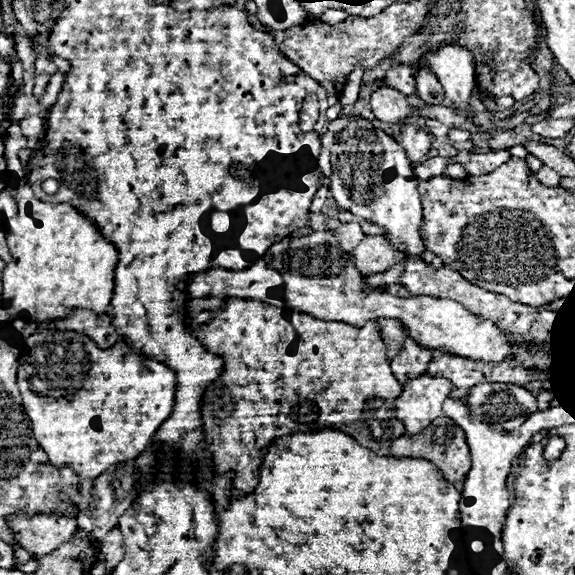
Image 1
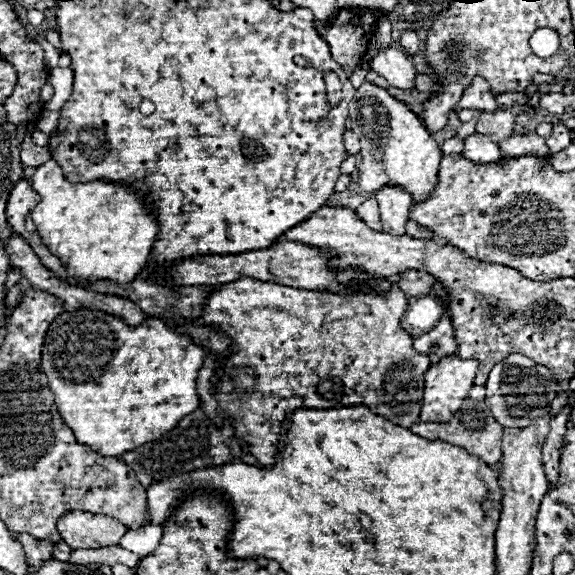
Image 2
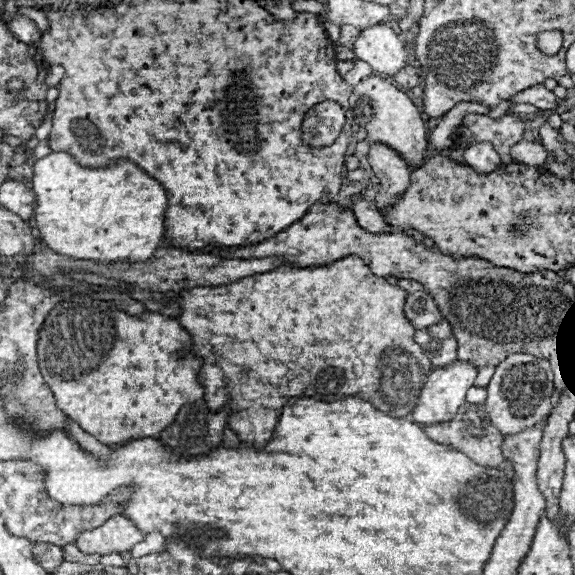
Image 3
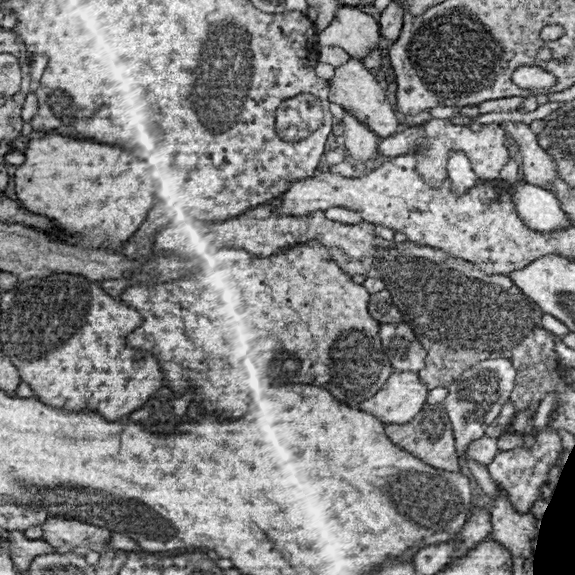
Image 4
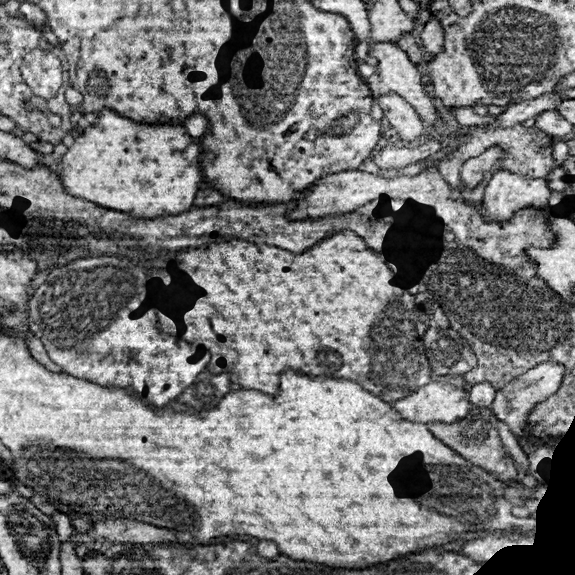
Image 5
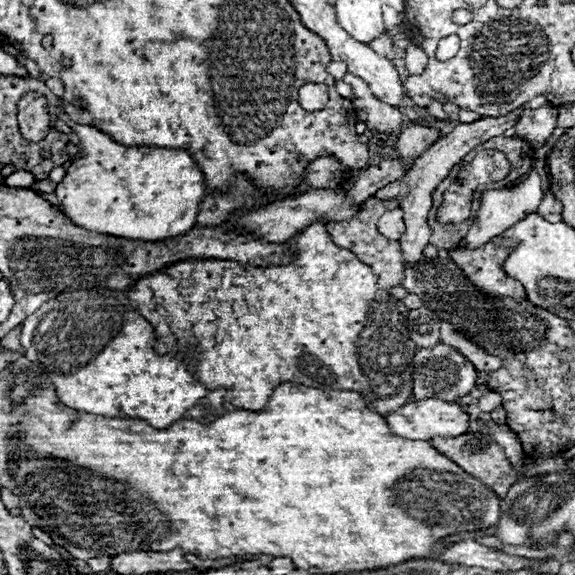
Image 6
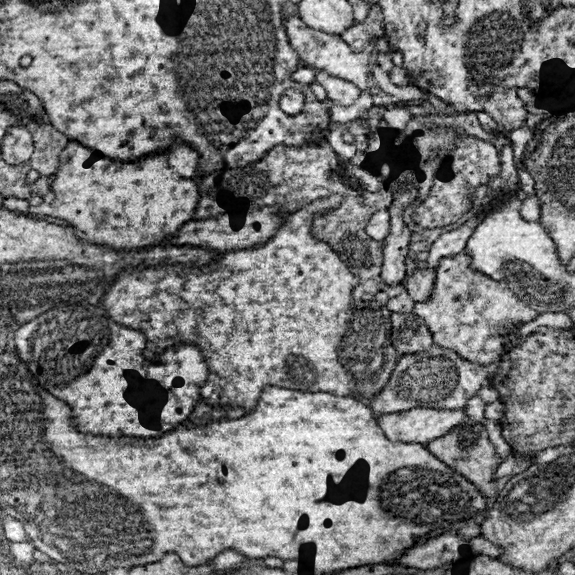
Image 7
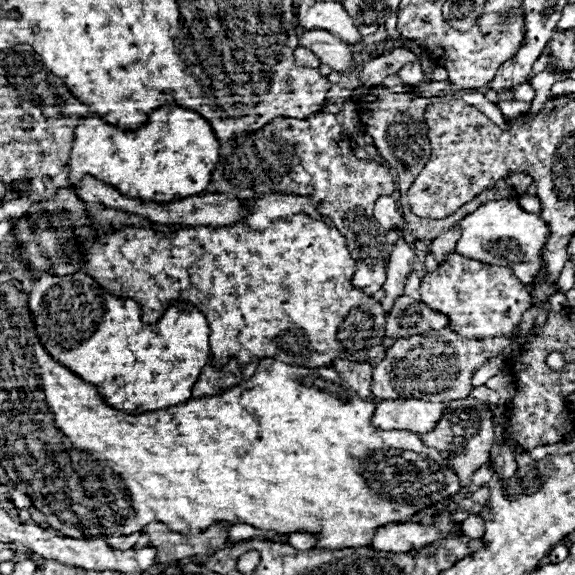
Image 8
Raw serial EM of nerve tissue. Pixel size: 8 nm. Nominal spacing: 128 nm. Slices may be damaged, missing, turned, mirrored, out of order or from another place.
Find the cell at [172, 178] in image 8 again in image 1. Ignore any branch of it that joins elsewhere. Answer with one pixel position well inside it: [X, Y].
[60, 260]

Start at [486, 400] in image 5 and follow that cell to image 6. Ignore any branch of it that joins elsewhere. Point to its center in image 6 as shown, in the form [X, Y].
[492, 400]

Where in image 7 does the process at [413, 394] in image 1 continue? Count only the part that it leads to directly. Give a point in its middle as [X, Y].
[425, 426]

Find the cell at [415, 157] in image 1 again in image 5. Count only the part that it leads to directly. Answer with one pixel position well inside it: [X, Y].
[500, 61]

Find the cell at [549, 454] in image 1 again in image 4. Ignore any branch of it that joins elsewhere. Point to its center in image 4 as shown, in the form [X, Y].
[461, 316]

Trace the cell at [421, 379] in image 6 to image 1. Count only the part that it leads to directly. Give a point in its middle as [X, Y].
[412, 364]

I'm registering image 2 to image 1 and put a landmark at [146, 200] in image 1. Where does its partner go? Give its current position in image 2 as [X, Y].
[170, 186]

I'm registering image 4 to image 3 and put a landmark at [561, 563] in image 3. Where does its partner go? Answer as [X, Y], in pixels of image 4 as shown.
[507, 570]

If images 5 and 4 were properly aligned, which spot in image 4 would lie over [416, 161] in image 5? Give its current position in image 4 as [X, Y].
[370, 159]

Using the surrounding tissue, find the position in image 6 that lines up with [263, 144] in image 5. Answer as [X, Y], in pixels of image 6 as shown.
[251, 167]

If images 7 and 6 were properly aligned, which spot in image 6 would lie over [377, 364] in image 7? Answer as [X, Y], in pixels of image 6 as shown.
[385, 360]

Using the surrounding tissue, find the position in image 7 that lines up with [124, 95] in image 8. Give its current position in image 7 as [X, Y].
[115, 118]

